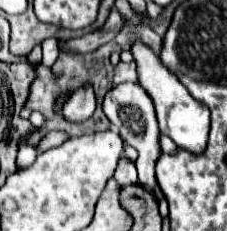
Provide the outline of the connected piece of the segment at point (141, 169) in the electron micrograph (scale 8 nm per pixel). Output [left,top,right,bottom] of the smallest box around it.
[103,82,161,196]

